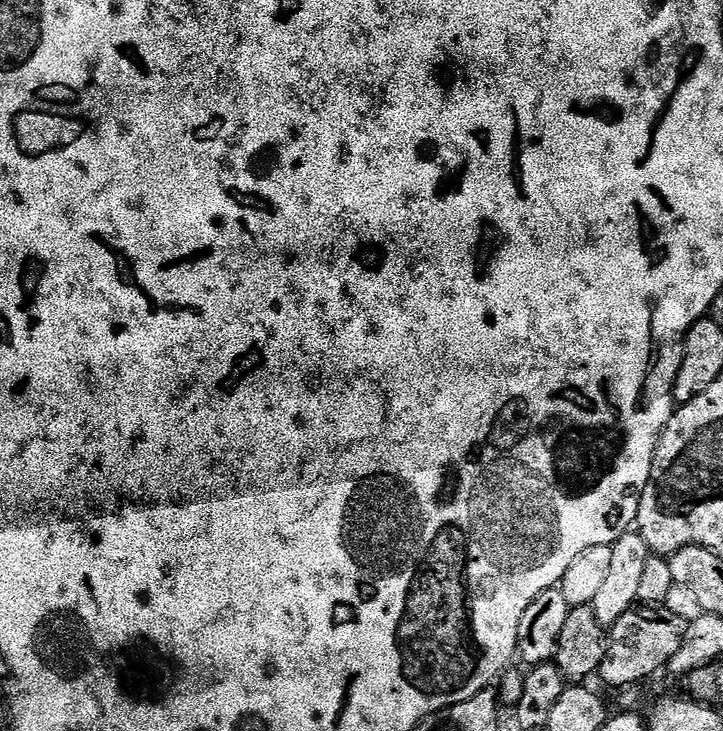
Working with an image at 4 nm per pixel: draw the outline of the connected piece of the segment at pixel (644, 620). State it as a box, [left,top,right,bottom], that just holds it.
[599,606,688,688]

